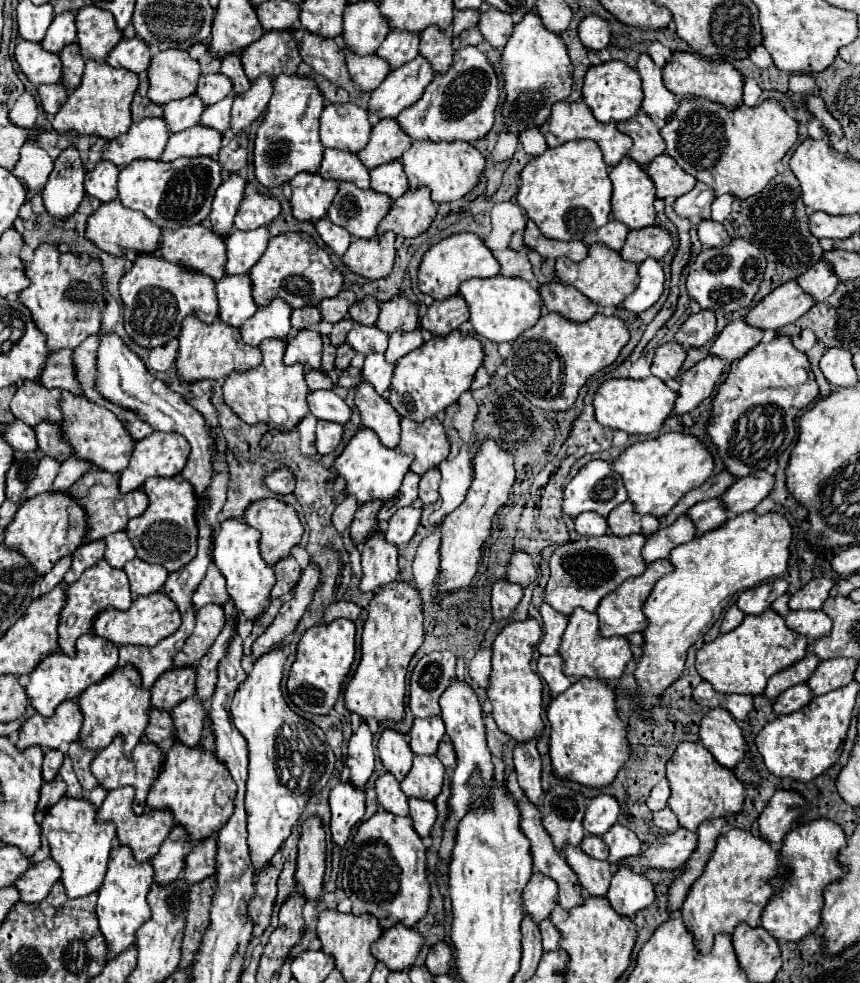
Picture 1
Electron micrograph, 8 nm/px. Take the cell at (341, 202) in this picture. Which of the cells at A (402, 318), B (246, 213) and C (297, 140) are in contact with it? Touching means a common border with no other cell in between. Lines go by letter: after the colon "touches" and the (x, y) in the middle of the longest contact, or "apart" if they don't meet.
A: apart
B: apart
C: apart

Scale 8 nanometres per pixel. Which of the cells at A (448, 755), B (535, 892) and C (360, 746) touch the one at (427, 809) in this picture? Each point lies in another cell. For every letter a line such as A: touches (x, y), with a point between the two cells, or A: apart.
A: apart
B: apart
C: apart

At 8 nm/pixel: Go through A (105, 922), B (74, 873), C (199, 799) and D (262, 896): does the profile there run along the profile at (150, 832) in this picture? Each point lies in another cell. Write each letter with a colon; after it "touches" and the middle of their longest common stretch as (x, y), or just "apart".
A: touches (132, 853)
B: touches (106, 822)
C: touches (168, 811)
D: apart

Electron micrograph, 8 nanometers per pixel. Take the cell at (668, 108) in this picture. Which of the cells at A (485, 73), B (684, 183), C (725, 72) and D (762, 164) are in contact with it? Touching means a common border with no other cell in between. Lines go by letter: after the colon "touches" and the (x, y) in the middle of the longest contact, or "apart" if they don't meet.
A: apart
B: apart
C: touches (667, 87)
D: touches (676, 112)

